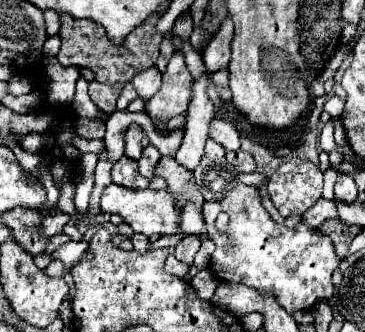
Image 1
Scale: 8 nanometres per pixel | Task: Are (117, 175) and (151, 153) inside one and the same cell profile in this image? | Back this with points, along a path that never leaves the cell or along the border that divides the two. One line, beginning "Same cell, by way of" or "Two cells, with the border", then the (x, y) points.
Two cells, with the border (137, 158), (140, 174), (142, 174), (142, 176), (148, 178), (148, 180), (151, 181)

